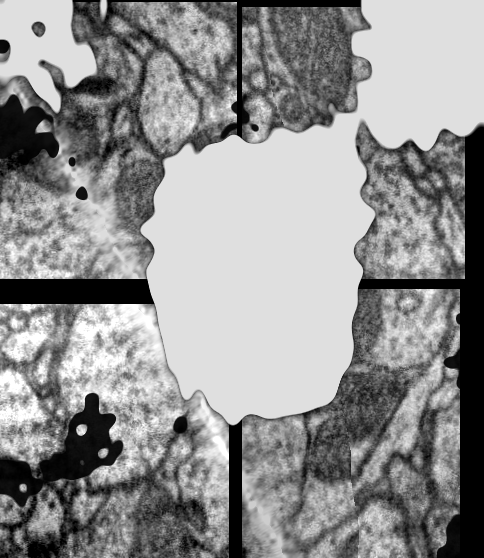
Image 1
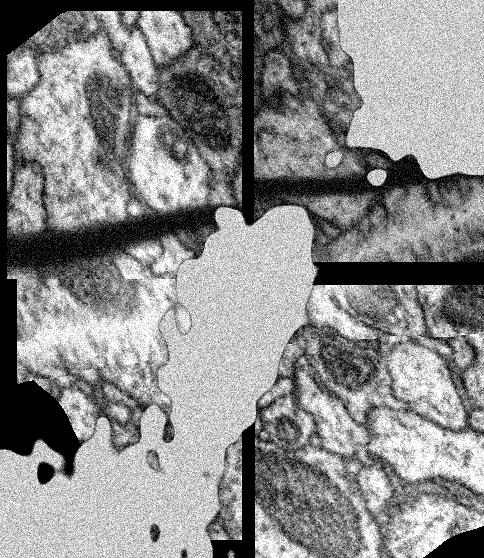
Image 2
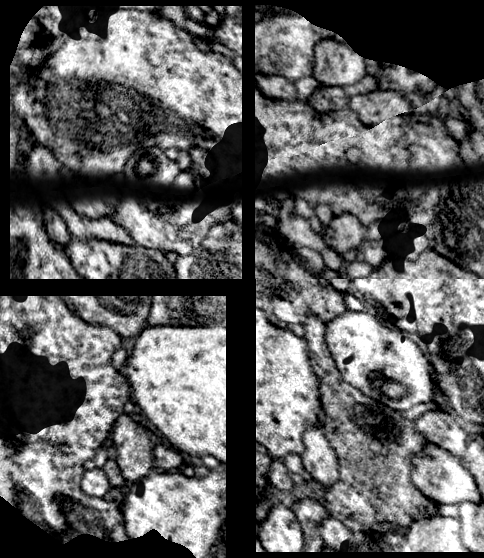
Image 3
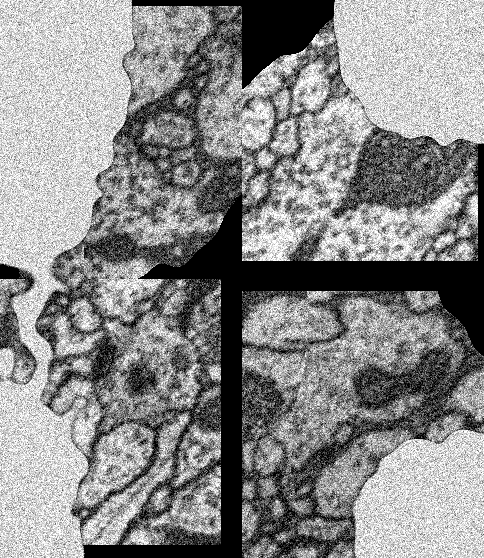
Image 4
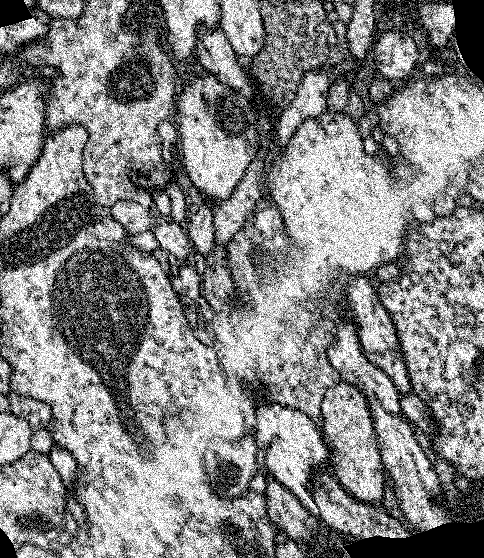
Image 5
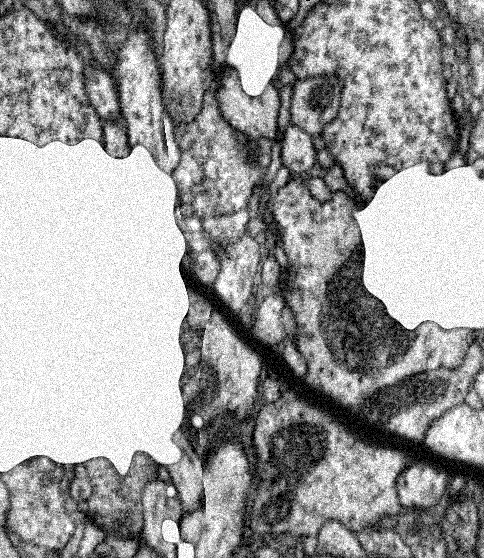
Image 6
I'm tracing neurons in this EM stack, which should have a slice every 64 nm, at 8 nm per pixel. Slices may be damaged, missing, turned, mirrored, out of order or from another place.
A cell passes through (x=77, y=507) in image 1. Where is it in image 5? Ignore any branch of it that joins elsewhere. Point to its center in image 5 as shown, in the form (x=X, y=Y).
(x=309, y=101)

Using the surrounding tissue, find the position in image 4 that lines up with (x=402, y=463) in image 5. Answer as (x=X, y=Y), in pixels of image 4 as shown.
(x=101, y=519)

